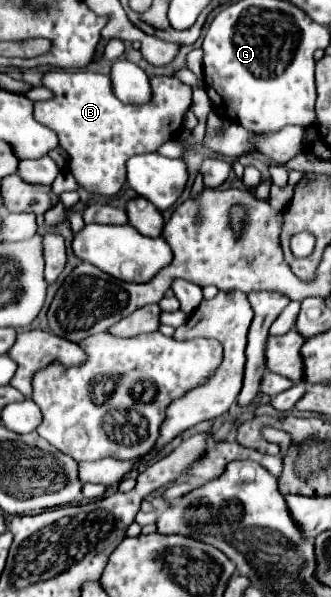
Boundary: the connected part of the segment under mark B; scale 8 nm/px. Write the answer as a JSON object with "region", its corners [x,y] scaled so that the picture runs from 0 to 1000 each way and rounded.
{"region":[[[148,119],[130,129],[130,142],[166,156],[160,166],[148,169],[112,169],[106,173],[106,199],[142,213],[154,213],[178,226],[178,243],[215,256],[215,293],[233,300],[233,307],[305,330],[347,330],[360,320],[378,313],[384,303],[384,283],[378,273],[390,263],[420,260],[420,256],[450,256],[474,253],[492,240],[517,236],[529,229],[535,213],[553,216],[553,196],[559,186],[577,179],[577,146],[535,129],[498,129],[498,126],[468,126],[456,129],[456,166],[444,173],[408,173],[408,176],[378,176],[347,166],[335,152],[335,136],[287,119]]]}

